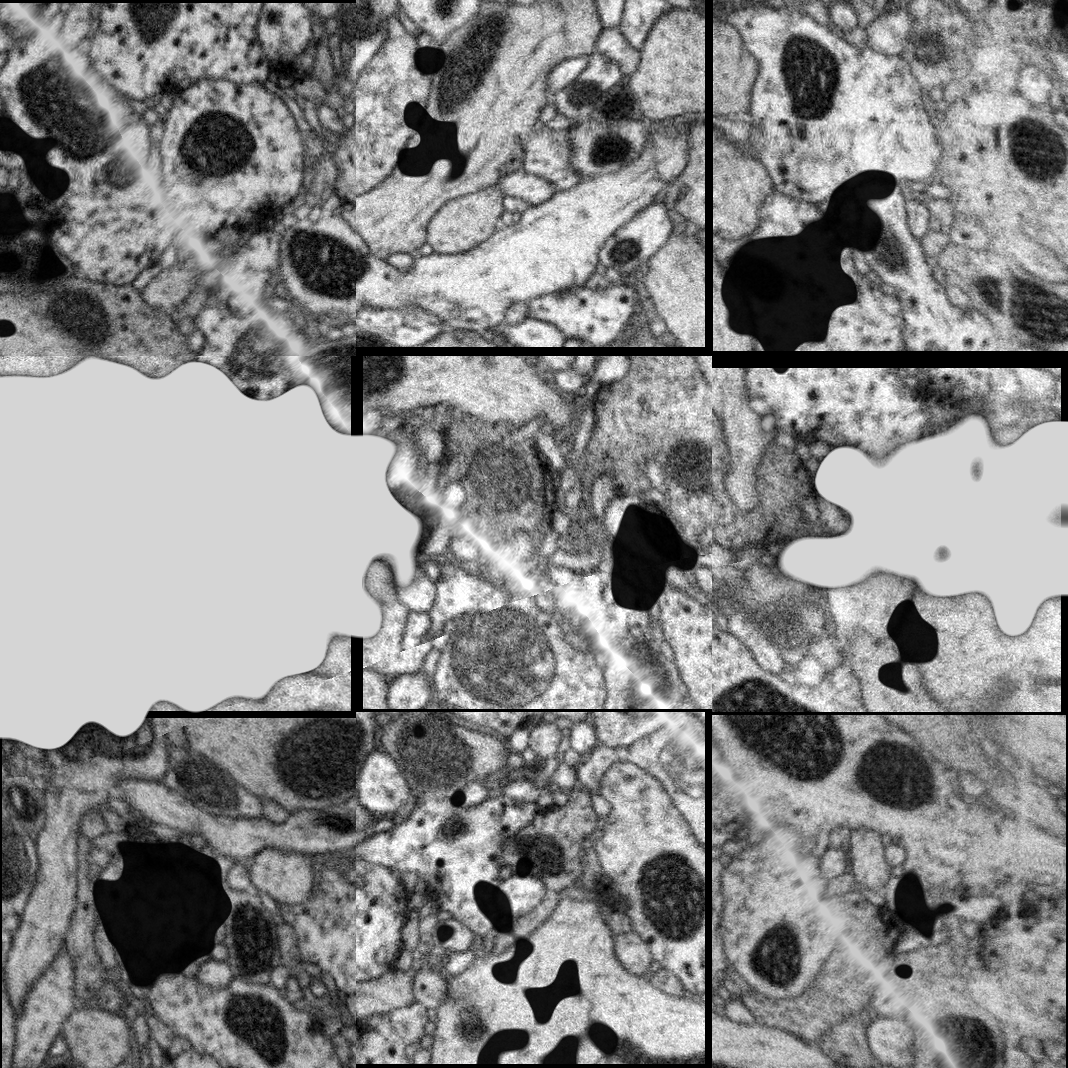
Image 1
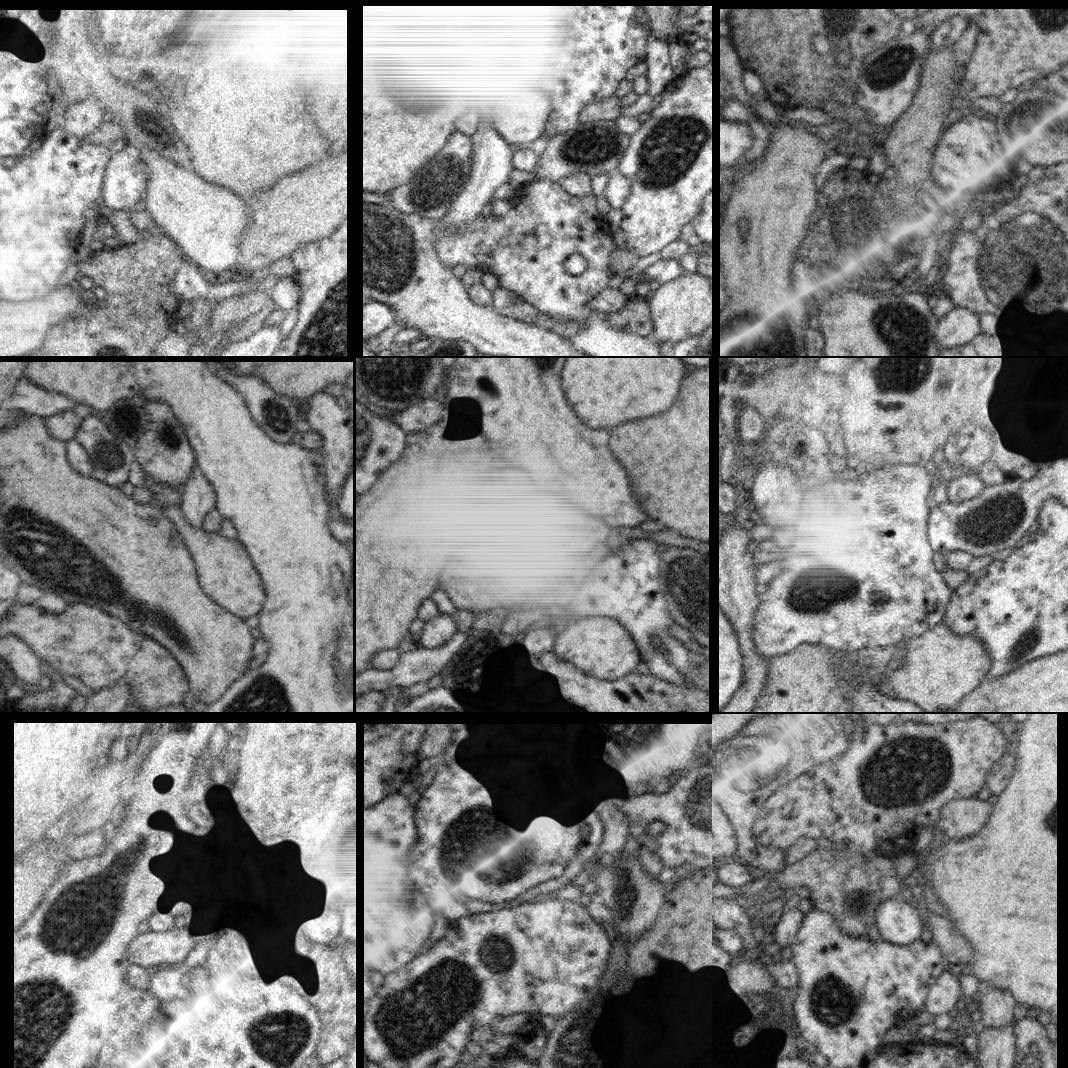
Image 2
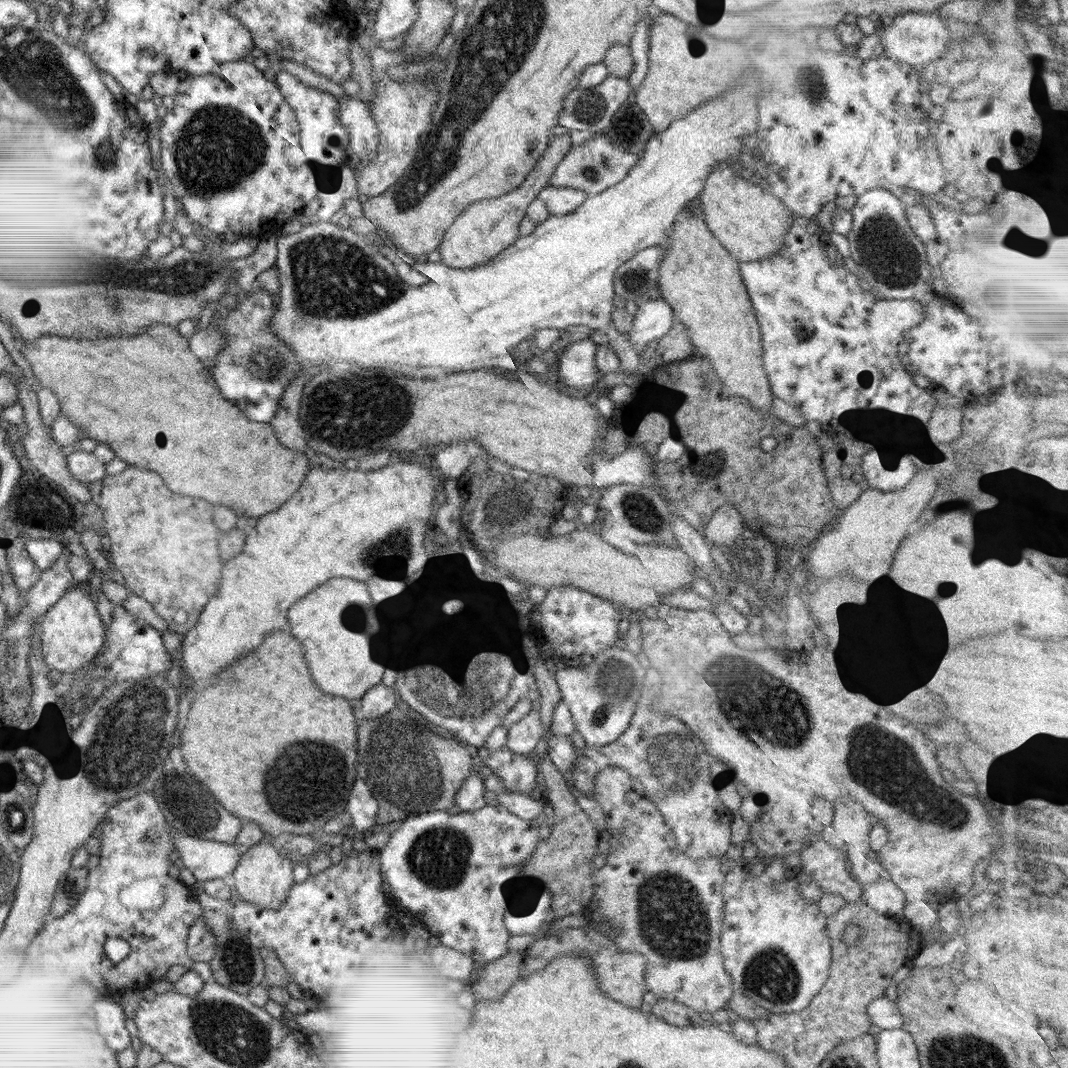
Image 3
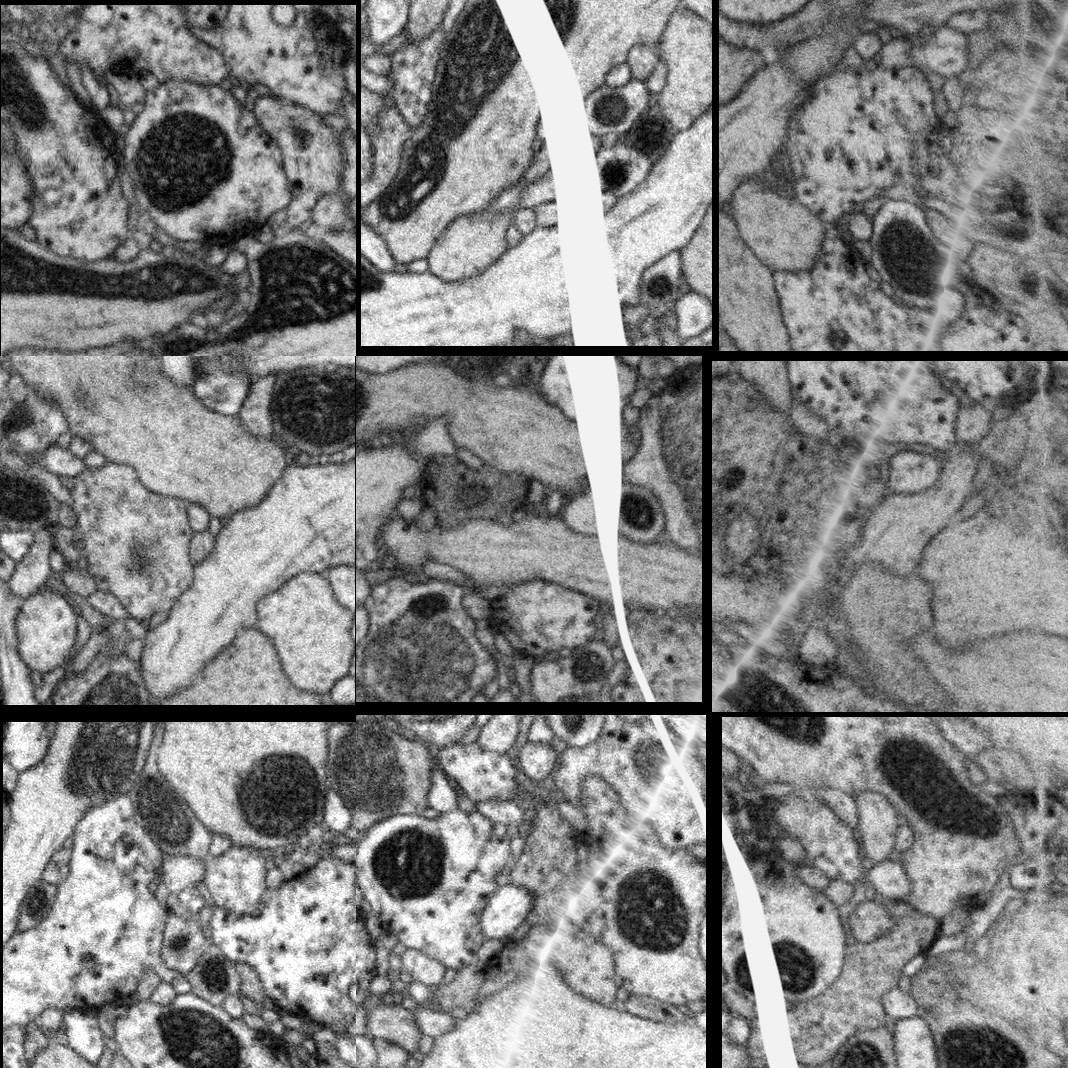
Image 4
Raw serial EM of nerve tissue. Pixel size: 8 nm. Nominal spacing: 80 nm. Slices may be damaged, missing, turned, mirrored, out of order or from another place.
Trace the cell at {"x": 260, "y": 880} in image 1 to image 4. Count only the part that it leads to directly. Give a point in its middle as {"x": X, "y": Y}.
{"x": 236, "y": 879}

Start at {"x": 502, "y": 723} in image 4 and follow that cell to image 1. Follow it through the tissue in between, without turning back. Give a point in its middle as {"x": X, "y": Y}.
{"x": 545, "y": 739}

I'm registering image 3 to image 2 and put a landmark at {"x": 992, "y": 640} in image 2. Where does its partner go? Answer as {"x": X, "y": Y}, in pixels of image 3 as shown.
{"x": 771, "y": 259}

